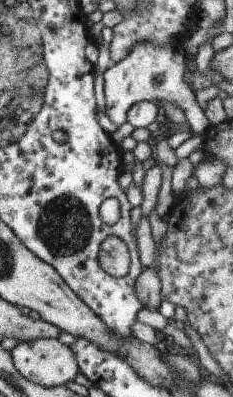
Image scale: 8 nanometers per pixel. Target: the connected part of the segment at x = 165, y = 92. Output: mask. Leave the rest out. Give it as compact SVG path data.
M151 41L137 43L129 55L119 63L109 65L102 74L107 109L105 114L117 126L127 122L127 109L141 101L161 99L177 105L190 124L193 134L202 134L210 125L209 119L201 109L195 91L184 80L185 55L182 48L173 45L153 45Z

